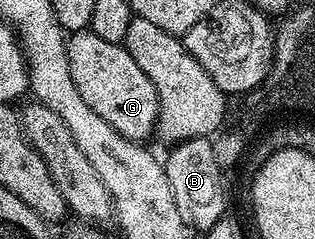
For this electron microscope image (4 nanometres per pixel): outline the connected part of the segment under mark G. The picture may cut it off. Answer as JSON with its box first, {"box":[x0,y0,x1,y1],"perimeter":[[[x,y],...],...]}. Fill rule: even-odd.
{"box":[66,29,158,142],"perimeter":[[[82,29],[66,38],[68,67],[72,71],[72,83],[80,91],[80,99],[104,119],[120,135],[130,141],[145,142],[146,136],[155,132],[158,123],[158,96],[152,79],[140,71],[136,59],[128,55],[125,44],[107,43],[100,35]]]}

